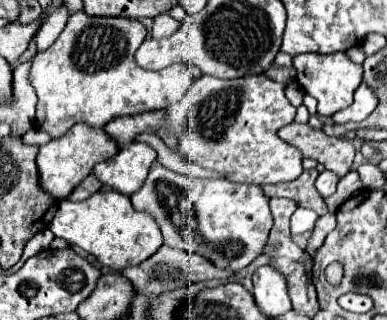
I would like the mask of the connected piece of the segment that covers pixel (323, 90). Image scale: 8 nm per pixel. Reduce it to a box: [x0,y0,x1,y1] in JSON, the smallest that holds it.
[293,53,363,115]

